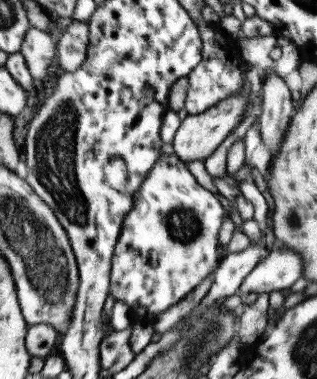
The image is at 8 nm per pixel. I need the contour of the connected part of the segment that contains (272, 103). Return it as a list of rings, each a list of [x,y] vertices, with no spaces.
[[[264,69],[263,72],[264,83],[261,84],[263,100],[257,120],[260,140],[268,147],[271,164],[278,147],[282,145],[284,132],[289,126],[290,116],[294,113],[296,105],[291,101],[288,88],[278,73],[272,69]]]

